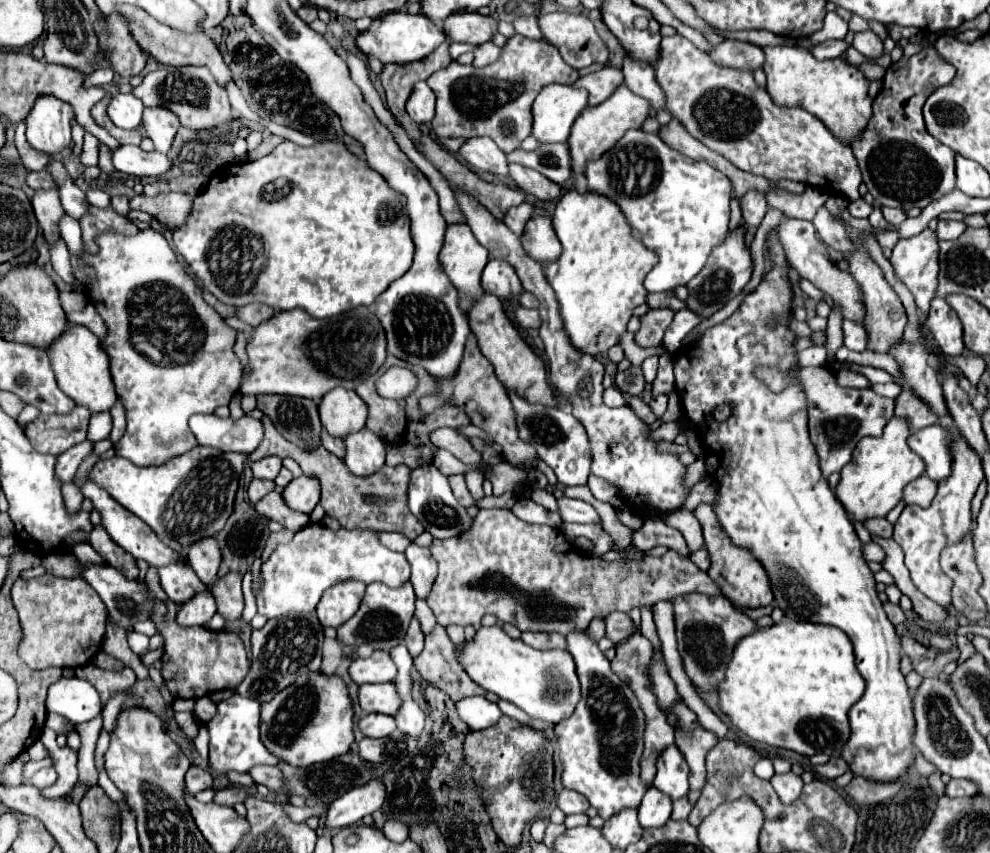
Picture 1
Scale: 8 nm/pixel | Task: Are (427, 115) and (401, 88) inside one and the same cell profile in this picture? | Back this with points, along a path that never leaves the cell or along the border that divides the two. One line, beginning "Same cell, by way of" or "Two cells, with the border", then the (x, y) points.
Two cells, with the border (420, 125), (411, 120), (411, 117), (407, 114), (406, 103), (411, 95), (412, 87), (418, 81), (426, 81)

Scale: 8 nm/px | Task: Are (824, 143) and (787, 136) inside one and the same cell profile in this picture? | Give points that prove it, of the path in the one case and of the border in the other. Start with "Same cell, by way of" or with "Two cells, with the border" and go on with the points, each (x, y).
Same cell, by way of (806, 135)

